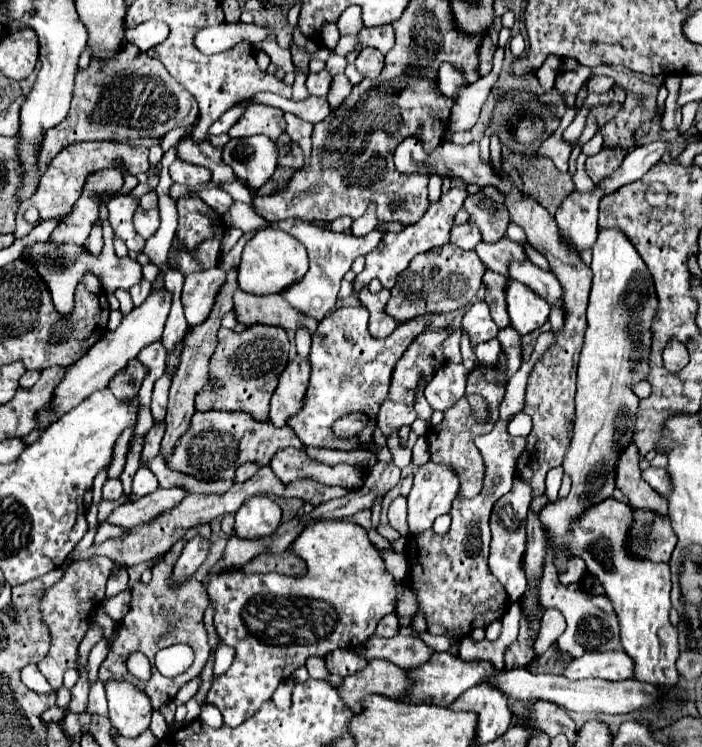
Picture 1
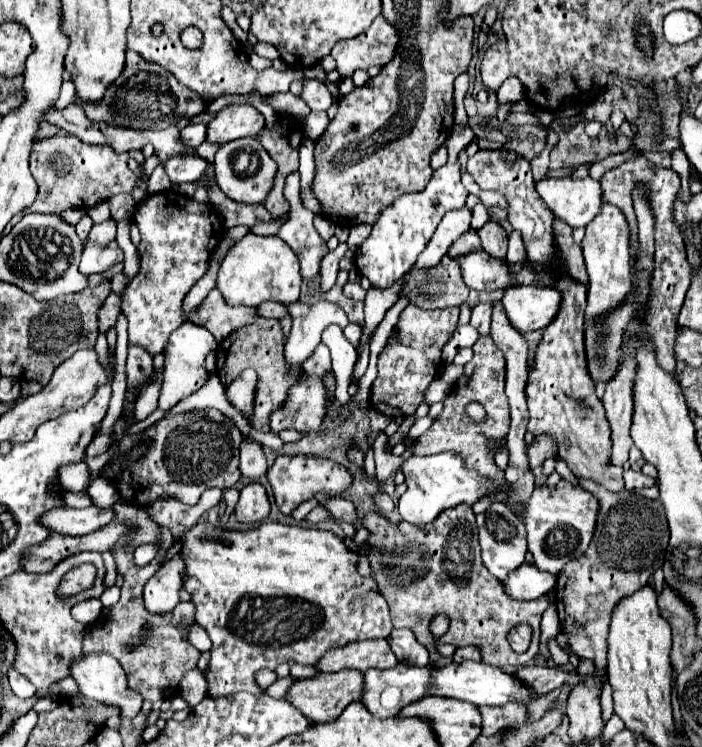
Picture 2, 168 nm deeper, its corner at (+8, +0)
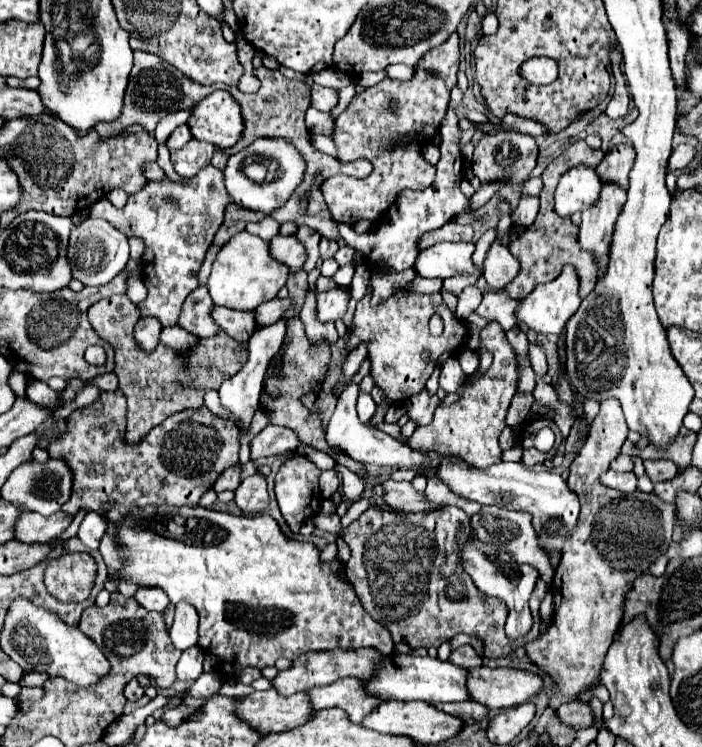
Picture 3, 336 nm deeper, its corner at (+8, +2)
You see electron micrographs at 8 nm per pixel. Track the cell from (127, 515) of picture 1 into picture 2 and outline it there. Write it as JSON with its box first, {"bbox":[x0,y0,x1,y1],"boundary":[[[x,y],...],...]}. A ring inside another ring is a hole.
{"bbox":[40,506,114,536],"boundary":[[[62,506],[42,514],[40,520],[42,520],[42,526],[52,532],[82,536],[110,524],[114,520],[114,512],[110,512],[110,508],[96,508],[96,506],[88,506],[80,510]]]}

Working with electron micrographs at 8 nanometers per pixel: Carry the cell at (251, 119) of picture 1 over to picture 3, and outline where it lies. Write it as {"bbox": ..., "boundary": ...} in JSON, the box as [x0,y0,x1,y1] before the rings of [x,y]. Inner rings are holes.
{"bbox":[188,90,244,148],"boundary":[[[216,90],[192,108],[188,126],[196,140],[232,148],[244,132],[242,108],[228,90]]]}

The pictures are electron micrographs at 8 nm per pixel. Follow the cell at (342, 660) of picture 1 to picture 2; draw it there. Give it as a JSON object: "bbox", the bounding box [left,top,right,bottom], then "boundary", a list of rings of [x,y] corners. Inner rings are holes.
{"bbox":[290,664,316,680],"boundary":[[[292,664],[292,668],[290,668],[290,678],[294,678],[294,680],[302,680],[302,678],[310,678],[310,676],[316,676],[314,666]]]}

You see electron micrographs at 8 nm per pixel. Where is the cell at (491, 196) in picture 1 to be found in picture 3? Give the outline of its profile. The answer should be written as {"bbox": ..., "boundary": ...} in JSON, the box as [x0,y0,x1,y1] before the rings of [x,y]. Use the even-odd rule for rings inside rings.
{"bbox":[484,240,520,290],"boundary":[[[498,240],[492,242],[484,260],[484,278],[494,290],[502,290],[520,270],[518,260],[510,254],[508,246]]]}

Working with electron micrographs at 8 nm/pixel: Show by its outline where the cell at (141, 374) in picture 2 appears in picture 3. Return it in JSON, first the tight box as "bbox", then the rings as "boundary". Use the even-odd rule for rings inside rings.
{"bbox":[134,316,162,352],"boundary":[[[146,316],[146,318],[140,318],[136,322],[134,338],[136,338],[136,342],[138,342],[138,346],[142,350],[150,352],[150,350],[154,350],[160,344],[160,338],[158,338],[160,330],[162,330],[160,322],[156,322],[156,318],[152,318],[152,316]]]}

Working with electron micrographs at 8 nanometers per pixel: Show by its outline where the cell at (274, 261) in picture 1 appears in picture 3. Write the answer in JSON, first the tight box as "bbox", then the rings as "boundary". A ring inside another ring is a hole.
{"bbox":[206,230,288,310],"boundary":[[[244,230],[222,246],[222,250],[214,260],[212,274],[206,286],[216,306],[226,306],[234,310],[254,310],[262,302],[276,298],[278,290],[286,286],[286,280],[288,280],[288,268],[272,258],[270,244]]]}

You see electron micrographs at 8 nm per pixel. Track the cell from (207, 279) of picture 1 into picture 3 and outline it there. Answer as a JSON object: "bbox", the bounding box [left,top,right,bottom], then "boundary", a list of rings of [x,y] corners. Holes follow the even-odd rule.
{"bbox":[178,286,220,338],"boundary":[[[200,286],[190,294],[190,298],[186,298],[182,306],[182,314],[178,318],[178,326],[182,326],[184,330],[190,330],[200,338],[210,338],[220,330],[214,318],[210,320],[210,310],[214,310],[214,302],[206,286]]]}

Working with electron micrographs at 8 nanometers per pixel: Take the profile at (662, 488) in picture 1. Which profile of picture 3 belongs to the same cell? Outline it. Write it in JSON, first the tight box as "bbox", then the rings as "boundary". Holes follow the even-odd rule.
{"bbox":[600,470,638,492],"boundary":[[[608,470],[600,476],[600,482],[604,486],[610,486],[610,488],[616,488],[616,490],[622,490],[622,492],[634,492],[638,488],[638,478],[636,478],[634,472]]]}

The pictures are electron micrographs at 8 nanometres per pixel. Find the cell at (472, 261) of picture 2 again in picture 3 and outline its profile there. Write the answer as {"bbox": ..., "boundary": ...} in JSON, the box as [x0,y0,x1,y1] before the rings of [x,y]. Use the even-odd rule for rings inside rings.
{"bbox":[414,242,482,280],"boundary":[[[440,242],[426,250],[420,250],[414,266],[418,276],[424,278],[450,278],[454,274],[472,274],[478,280],[482,270],[472,262],[476,244],[472,242]]]}

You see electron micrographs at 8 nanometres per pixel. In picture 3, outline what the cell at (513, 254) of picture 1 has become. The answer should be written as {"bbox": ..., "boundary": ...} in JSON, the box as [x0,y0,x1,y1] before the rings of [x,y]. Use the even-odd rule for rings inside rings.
{"bbox":[418,222,474,250],"boundary":[[[446,222],[446,226],[442,226],[430,234],[424,234],[418,248],[424,250],[438,242],[472,242],[472,238],[474,238],[472,226],[462,226],[458,222]]]}

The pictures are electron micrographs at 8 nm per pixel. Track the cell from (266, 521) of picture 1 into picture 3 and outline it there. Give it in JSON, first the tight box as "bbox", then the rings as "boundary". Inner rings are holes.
{"bbox":[234,474,270,514],"boundary":[[[254,474],[254,476],[244,478],[234,494],[236,494],[234,502],[244,514],[258,514],[270,502],[268,490],[266,490],[266,480],[262,474]]]}

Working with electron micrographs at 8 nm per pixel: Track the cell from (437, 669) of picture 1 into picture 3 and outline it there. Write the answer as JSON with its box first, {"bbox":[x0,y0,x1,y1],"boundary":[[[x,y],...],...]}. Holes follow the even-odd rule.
{"bbox":[308,678,386,722],"boundary":[[[342,678],[330,686],[308,690],[314,710],[324,708],[342,708],[348,712],[352,722],[362,722],[374,706],[386,702],[382,698],[374,698],[374,694],[366,694],[366,680],[360,678]]]}

